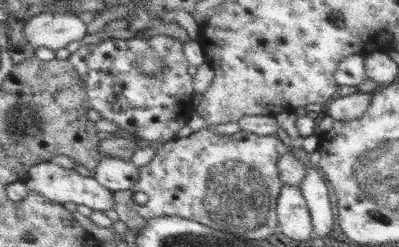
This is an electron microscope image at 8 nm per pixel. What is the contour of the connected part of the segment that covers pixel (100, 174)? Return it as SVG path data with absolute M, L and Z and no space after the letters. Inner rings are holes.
M102 158L94 167L93 178L112 191L127 191L138 177L138 168L130 161L117 158Z

